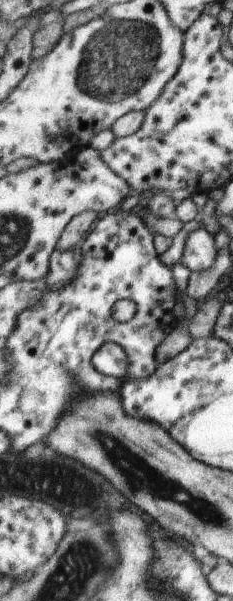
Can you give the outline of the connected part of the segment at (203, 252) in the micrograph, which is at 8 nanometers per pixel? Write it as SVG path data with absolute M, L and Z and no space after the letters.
M204 226L193 231L188 238L181 263L191 270L209 270L217 262L217 240Z

